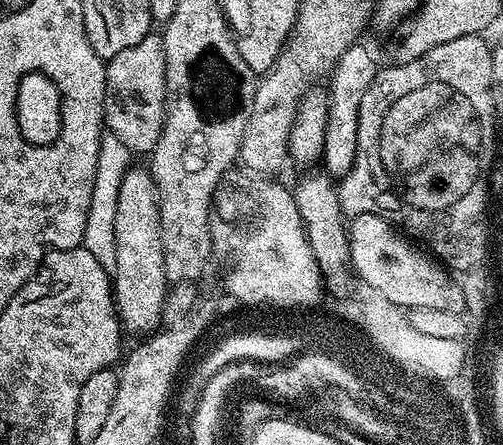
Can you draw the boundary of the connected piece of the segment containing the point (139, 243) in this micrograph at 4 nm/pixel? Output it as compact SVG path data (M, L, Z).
M146 166L135 167L132 171L127 171L123 175L123 180L117 184L117 217L113 220L113 230L117 232L117 261L113 272L113 294L115 296L115 309L119 312L119 322L126 331L147 331L143 333L154 333L160 330L163 321L163 306L165 297L169 290L167 274L165 273L165 249L161 241L161 213L159 212L159 194L155 188L155 182L151 176L150 170Z

